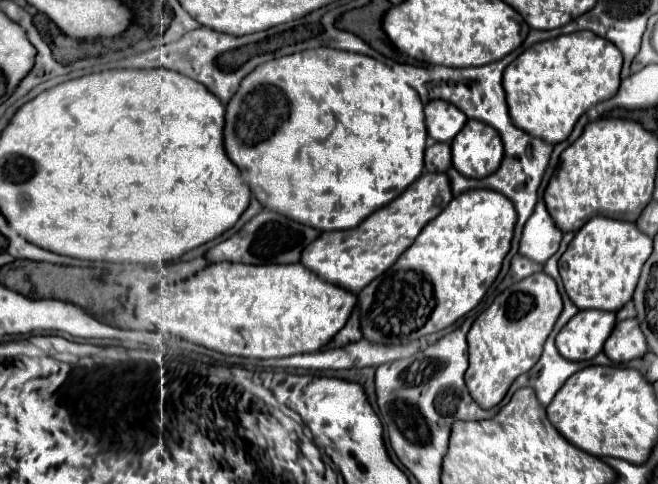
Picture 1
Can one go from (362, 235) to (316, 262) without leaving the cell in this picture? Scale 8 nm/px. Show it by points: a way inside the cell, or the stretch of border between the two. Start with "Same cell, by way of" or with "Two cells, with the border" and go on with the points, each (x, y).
Same cell, by way of (325, 241), (314, 261)

